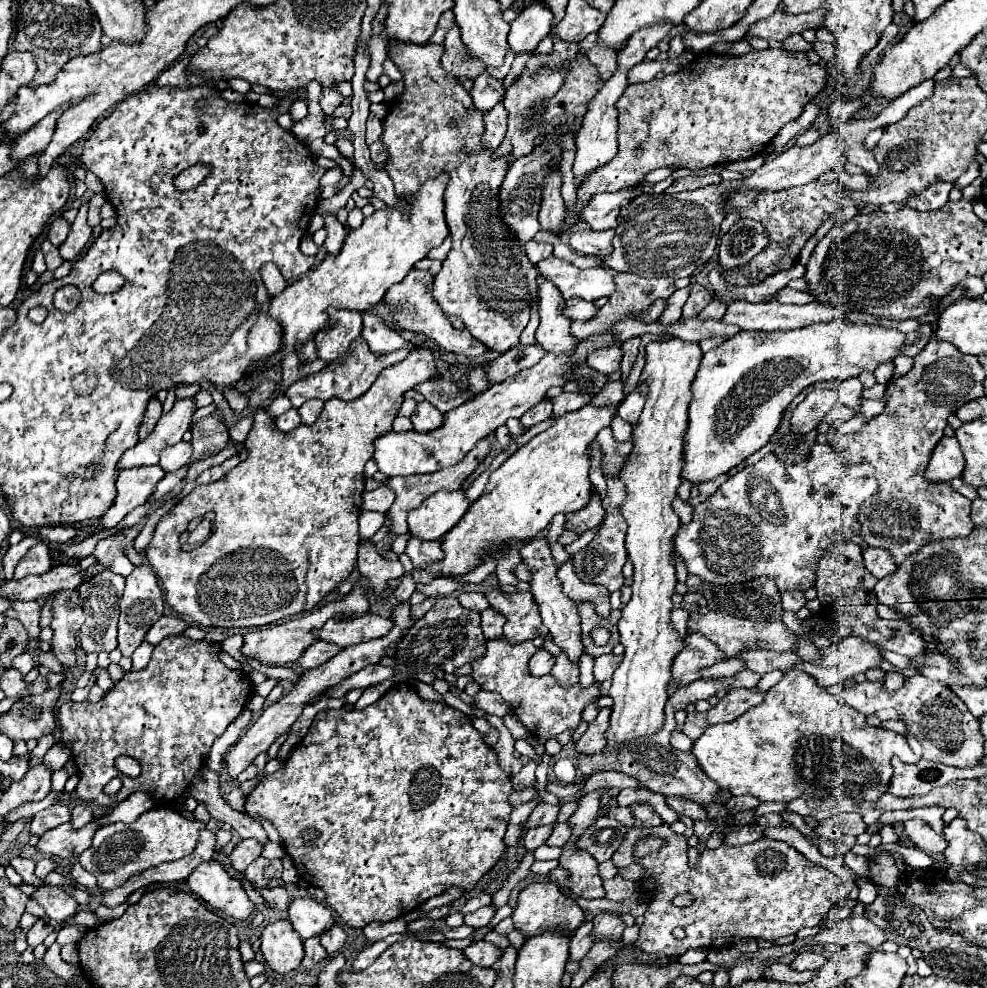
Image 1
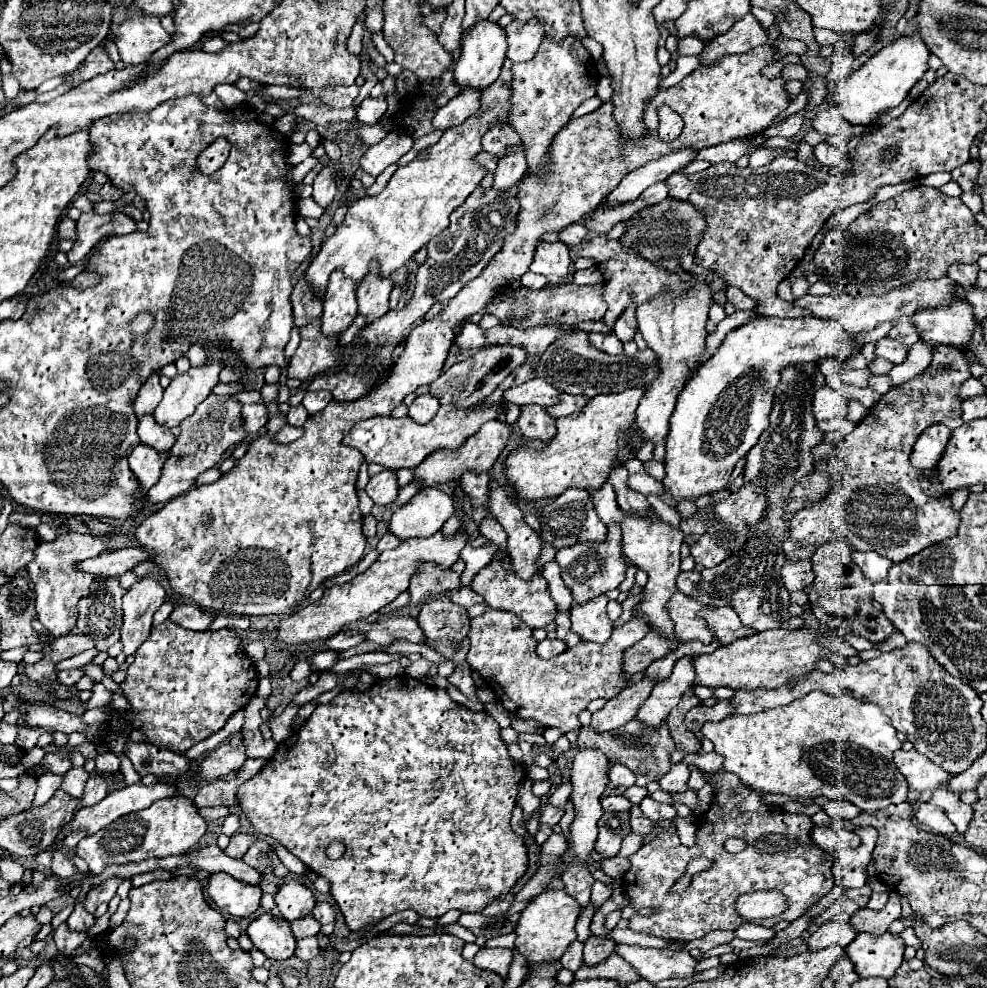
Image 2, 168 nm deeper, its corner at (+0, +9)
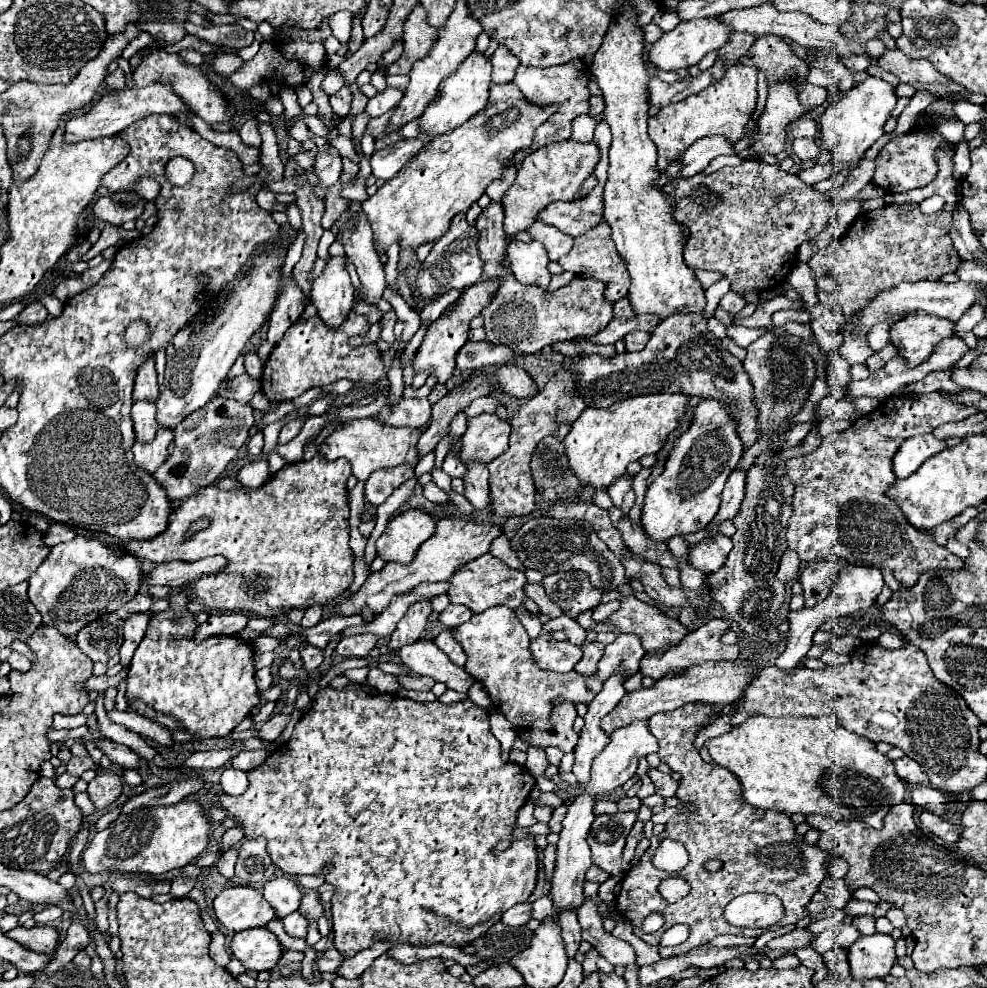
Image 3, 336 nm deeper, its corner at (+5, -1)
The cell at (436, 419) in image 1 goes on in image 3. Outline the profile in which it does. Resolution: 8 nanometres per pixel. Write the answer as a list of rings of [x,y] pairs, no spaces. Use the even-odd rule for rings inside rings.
[[[400,399],[396,407],[384,407],[378,419],[394,427],[424,427],[430,421],[428,399]]]

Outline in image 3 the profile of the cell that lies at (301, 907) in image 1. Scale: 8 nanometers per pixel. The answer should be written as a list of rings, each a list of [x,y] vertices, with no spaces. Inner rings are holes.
[[[286,877],[270,879],[264,887],[264,897],[276,911],[278,919],[284,919],[286,915],[298,911],[300,901],[302,901],[302,893],[300,893],[296,881],[286,879]]]

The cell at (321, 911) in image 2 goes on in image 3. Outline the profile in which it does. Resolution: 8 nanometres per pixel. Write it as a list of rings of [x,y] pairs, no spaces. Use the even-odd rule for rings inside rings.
[[[308,891],[302,897],[302,905],[298,909],[308,921],[318,921],[324,915],[324,907],[320,903],[320,893],[318,891]]]

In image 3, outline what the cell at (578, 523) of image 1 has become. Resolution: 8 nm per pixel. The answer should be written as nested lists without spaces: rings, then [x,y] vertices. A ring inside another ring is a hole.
[[[536,517],[524,523],[514,533],[514,537],[510,539],[510,547],[516,551],[518,559],[528,569],[536,569],[544,575],[578,569],[578,571],[586,571],[590,575],[592,585],[604,593],[622,585],[626,581],[622,561],[616,559],[616,555],[608,549],[608,545],[598,537],[598,533],[588,523],[582,523],[582,527],[574,527],[572,523],[574,521],[568,519]]]

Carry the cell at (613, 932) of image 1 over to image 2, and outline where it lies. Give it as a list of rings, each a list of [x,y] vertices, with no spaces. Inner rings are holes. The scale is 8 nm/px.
[[[591,935],[585,943],[585,951],[583,951],[583,961],[585,965],[593,967],[603,963],[611,953],[615,951],[615,941],[611,939],[599,939],[595,935]]]

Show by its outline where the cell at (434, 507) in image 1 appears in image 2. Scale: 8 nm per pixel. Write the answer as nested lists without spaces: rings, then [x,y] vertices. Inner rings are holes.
[[[425,487],[393,513],[389,533],[401,541],[411,537],[429,537],[443,527],[453,511],[453,499],[449,495],[437,487]]]

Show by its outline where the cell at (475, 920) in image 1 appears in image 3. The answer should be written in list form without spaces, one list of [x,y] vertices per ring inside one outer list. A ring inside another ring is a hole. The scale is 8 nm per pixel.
[[[520,903],[520,905],[514,905],[508,911],[504,911],[500,921],[506,923],[506,925],[514,925],[514,927],[526,925],[526,921],[530,919],[530,911],[532,911],[530,903]]]

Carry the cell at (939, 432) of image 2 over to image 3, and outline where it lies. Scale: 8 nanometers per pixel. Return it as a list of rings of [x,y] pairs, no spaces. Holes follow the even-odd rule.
[[[932,433],[926,435],[916,435],[904,441],[894,455],[894,473],[898,479],[906,479],[912,475],[928,457],[940,453],[946,447],[942,439],[936,439]]]

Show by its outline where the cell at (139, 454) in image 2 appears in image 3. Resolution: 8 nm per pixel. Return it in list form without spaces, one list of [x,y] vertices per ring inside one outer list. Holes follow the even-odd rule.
[[[160,427],[158,435],[152,443],[134,443],[132,453],[134,453],[134,463],[136,467],[144,469],[146,473],[154,473],[168,457],[168,443],[174,439],[170,429]]]

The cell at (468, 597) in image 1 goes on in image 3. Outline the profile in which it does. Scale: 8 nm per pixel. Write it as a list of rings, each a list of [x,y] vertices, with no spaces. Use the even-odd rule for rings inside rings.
[[[448,605],[440,613],[440,621],[444,623],[444,627],[458,627],[466,623],[470,617],[472,617],[472,611],[466,605]]]

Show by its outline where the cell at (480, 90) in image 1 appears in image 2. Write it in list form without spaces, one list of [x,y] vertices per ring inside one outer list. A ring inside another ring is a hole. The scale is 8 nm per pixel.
[[[477,89],[463,91],[461,95],[453,97],[445,107],[441,107],[435,113],[435,117],[433,117],[435,129],[445,131],[449,127],[463,123],[471,113],[475,113],[475,109],[479,109],[479,97],[481,97],[481,91],[477,91]]]

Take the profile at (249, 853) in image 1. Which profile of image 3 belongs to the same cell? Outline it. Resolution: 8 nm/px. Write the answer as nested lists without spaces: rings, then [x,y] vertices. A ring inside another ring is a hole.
[[[228,849],[220,855],[218,863],[216,863],[216,869],[220,871],[220,875],[224,875],[226,879],[232,879],[234,877],[234,865],[236,865],[236,857],[238,857],[238,851],[236,849]]]

